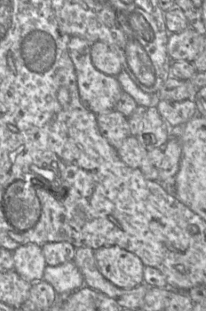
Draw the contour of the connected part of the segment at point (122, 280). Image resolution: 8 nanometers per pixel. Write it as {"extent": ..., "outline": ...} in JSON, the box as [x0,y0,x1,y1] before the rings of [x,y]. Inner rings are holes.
{"extent":[94,246,144,289],"outline":[[[104,246],[94,250],[97,268],[112,284],[132,289],[144,282],[144,264],[134,253],[119,246]]]}

